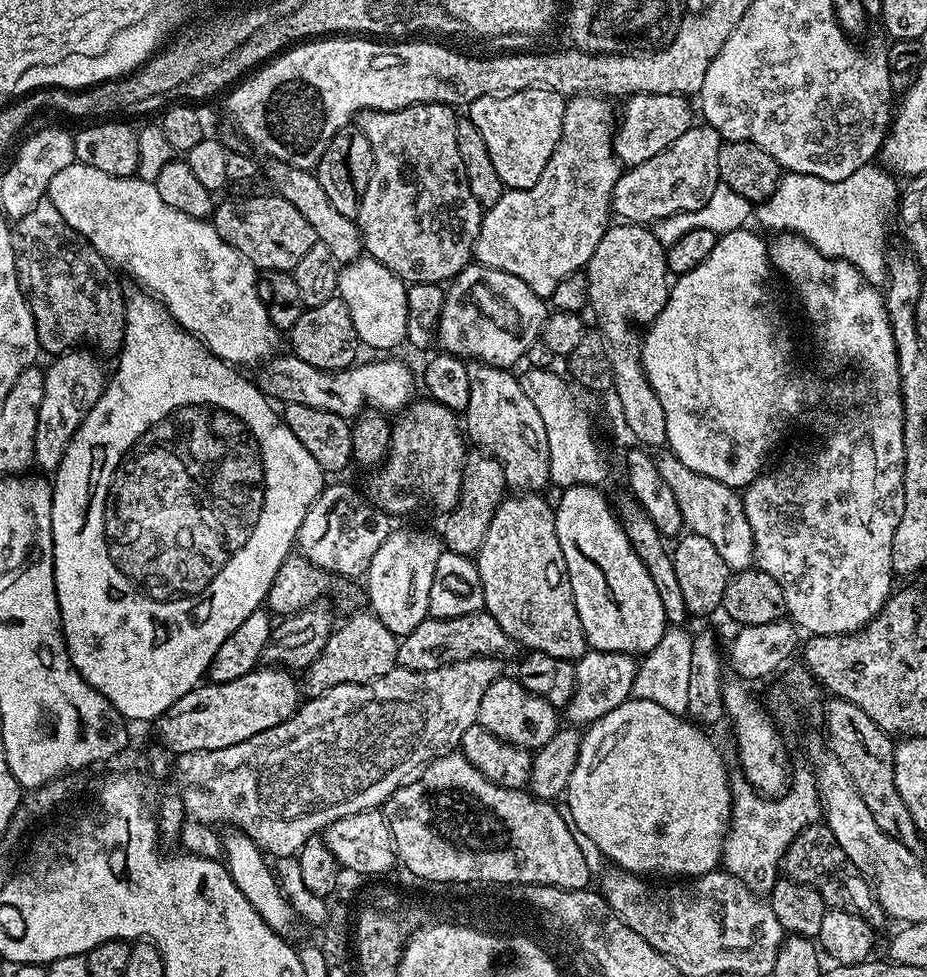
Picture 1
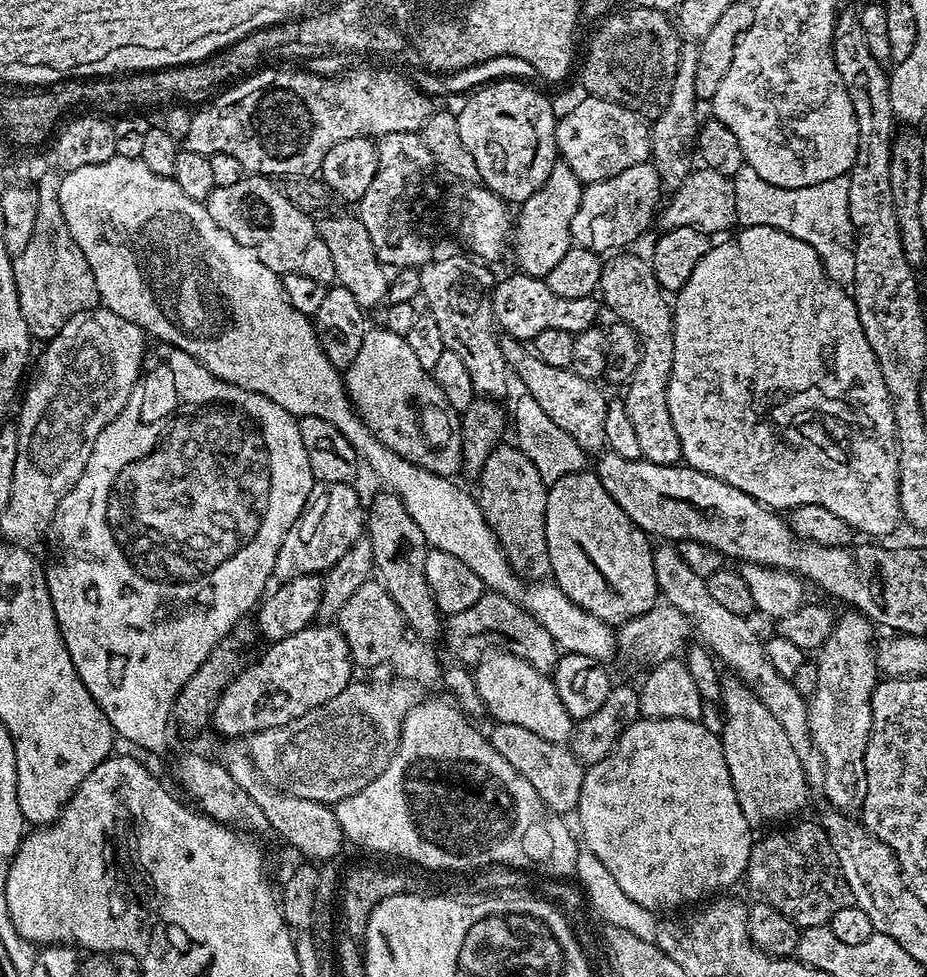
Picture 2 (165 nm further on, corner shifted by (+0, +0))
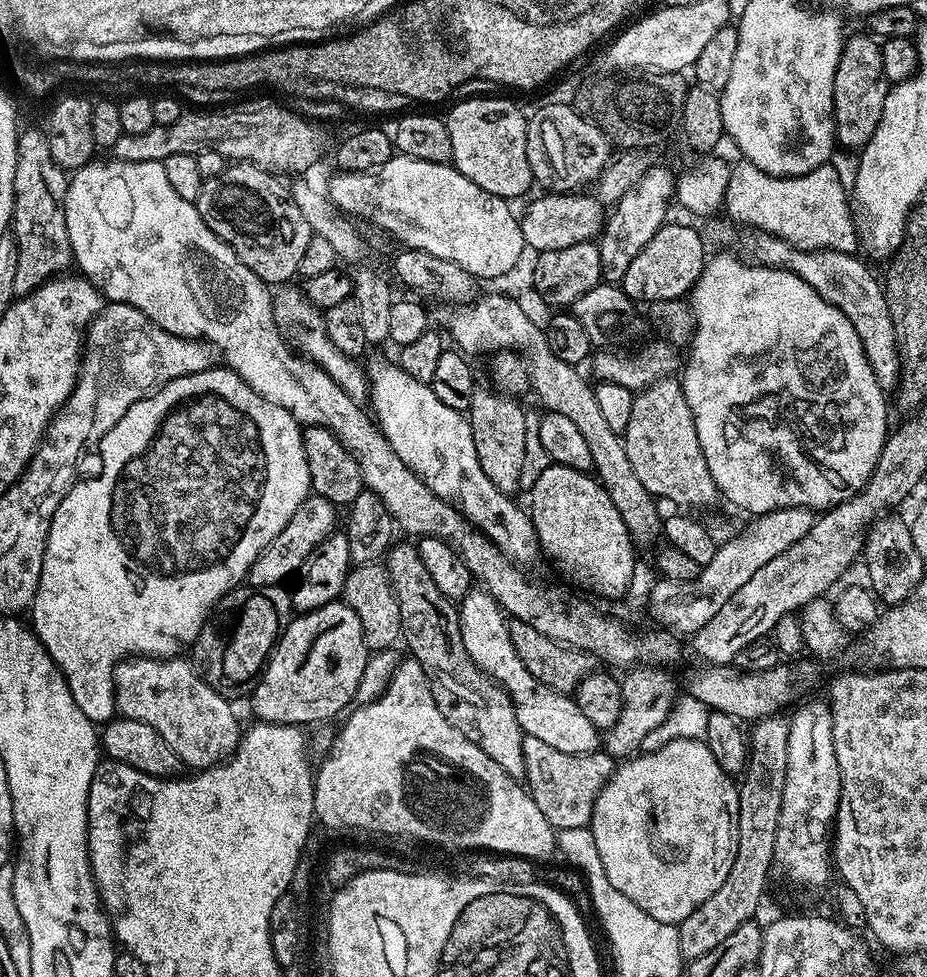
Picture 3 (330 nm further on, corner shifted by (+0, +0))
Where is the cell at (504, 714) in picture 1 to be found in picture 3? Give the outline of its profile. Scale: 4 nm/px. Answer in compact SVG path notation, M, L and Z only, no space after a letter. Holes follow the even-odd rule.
M479 586L473 587L459 601L458 611L462 646L466 646L466 654L470 654L473 662L487 676L491 676L508 691L509 698L514 702L514 714L518 714L518 726L525 736L539 738L566 754L590 754L601 747L601 729L596 728L594 722L589 722L582 710L578 710L575 699L538 682L538 678L534 678L534 674L530 674L530 670L522 666L522 658L518 658L518 650L514 650L514 642L508 629L509 617L492 595Z

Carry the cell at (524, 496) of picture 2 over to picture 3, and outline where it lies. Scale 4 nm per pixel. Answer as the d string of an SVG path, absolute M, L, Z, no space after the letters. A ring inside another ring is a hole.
M477 387L471 406L466 413L468 425L474 438L474 450L478 454L478 466L498 490L509 494L521 491L522 462L526 450L526 430L530 420L524 417L520 409L521 401L503 392L497 392L491 387Z

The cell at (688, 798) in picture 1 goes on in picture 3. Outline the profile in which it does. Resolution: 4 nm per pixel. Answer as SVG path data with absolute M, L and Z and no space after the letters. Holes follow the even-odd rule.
M703 739L670 741L656 752L625 759L598 794L590 825L606 878L634 906L642 906L650 918L658 918L663 924L680 925L726 882L726 874L734 866L739 797L737 781L718 766Z

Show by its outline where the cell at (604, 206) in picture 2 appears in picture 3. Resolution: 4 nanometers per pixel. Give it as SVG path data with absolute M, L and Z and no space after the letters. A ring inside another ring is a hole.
M540 194L537 200L529 199L524 213L519 213L520 229L525 245L539 254L550 250L562 250L566 246L583 244L599 237L605 225L606 208L595 195L580 194ZM556 195L556 196L548 196ZM532 200L532 201L531 201ZM604 208L605 210L604 210Z

